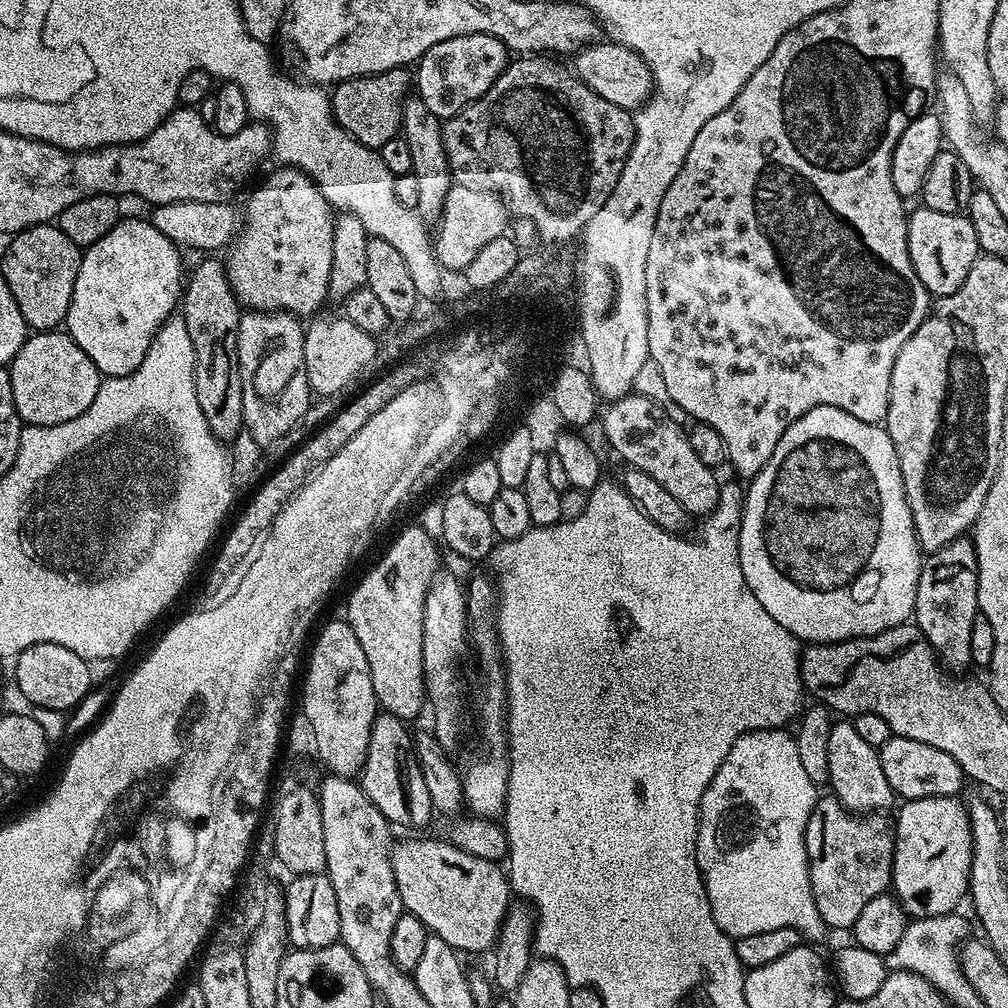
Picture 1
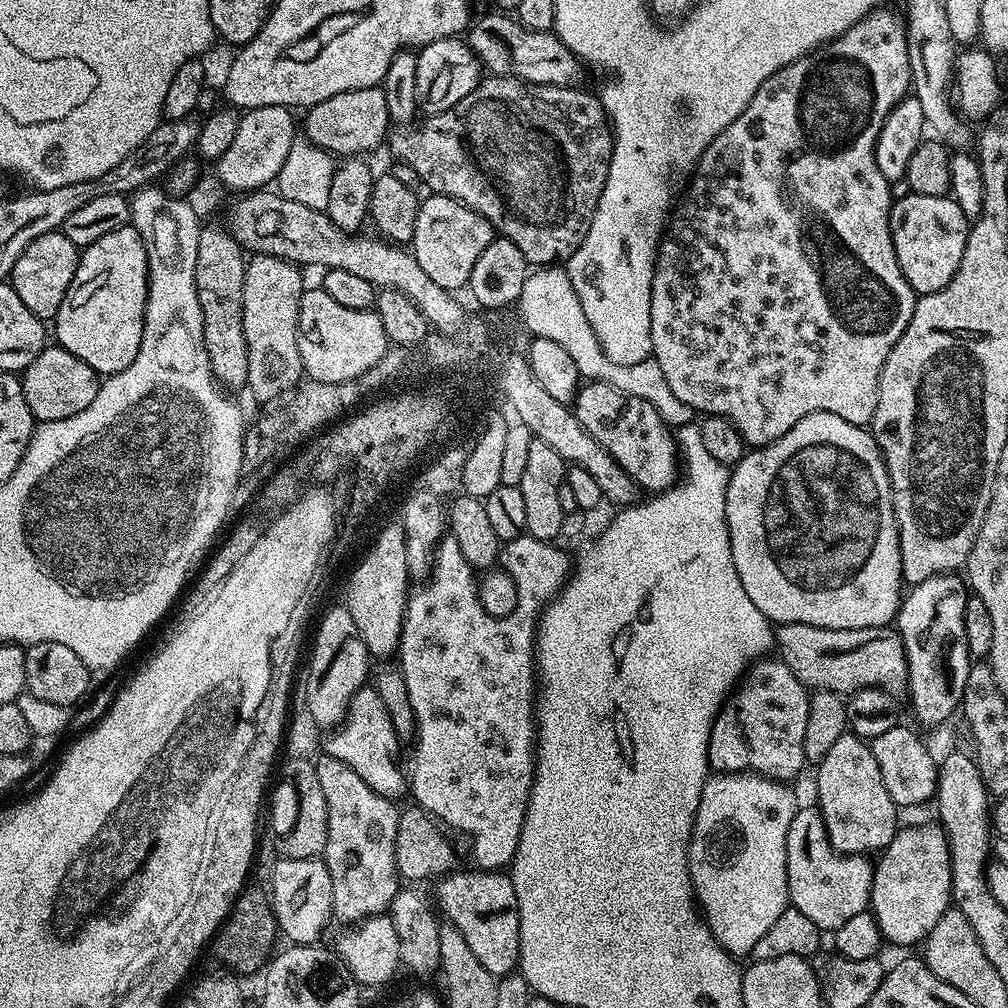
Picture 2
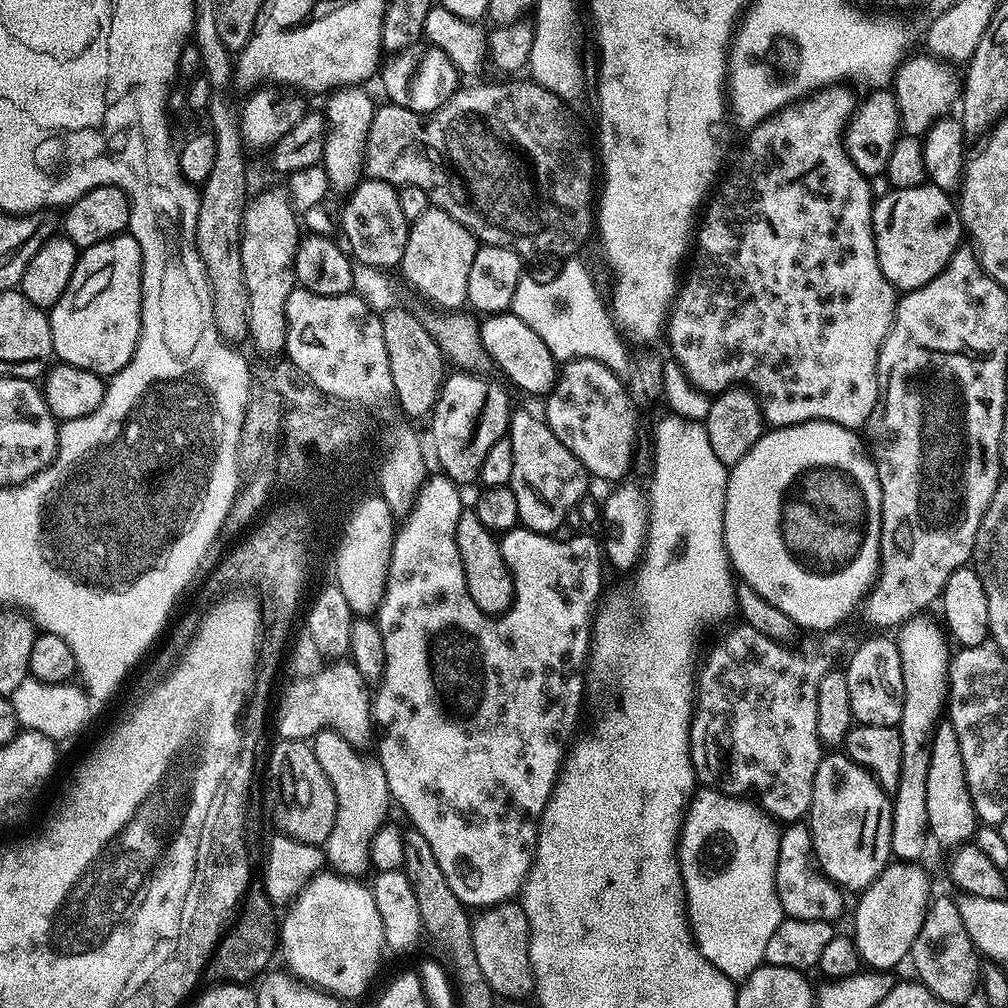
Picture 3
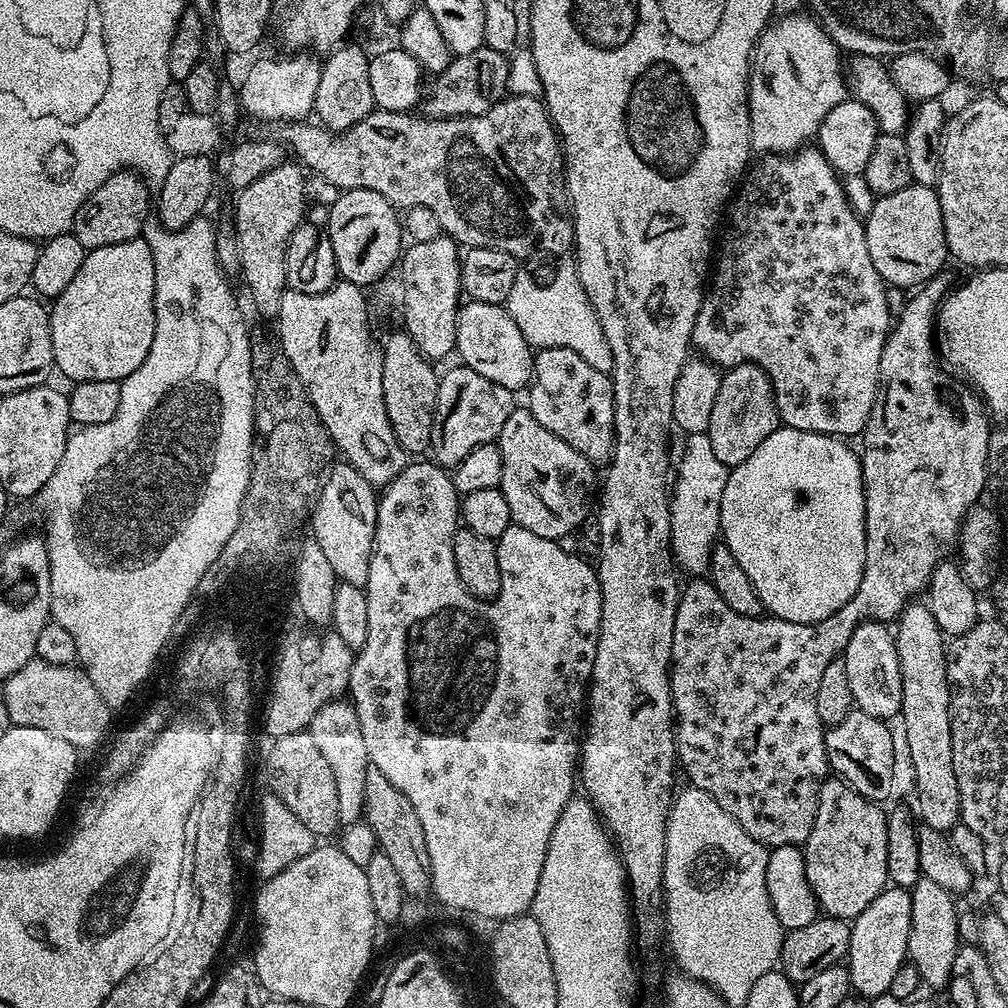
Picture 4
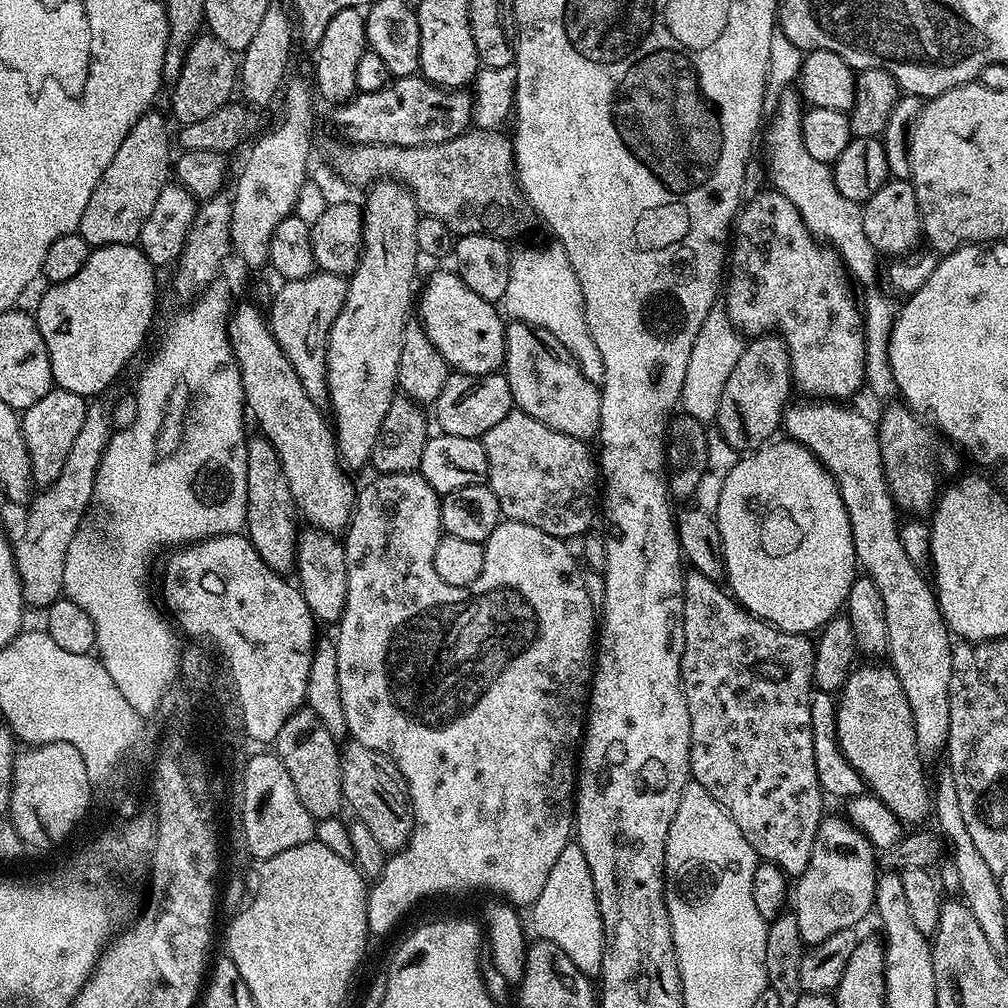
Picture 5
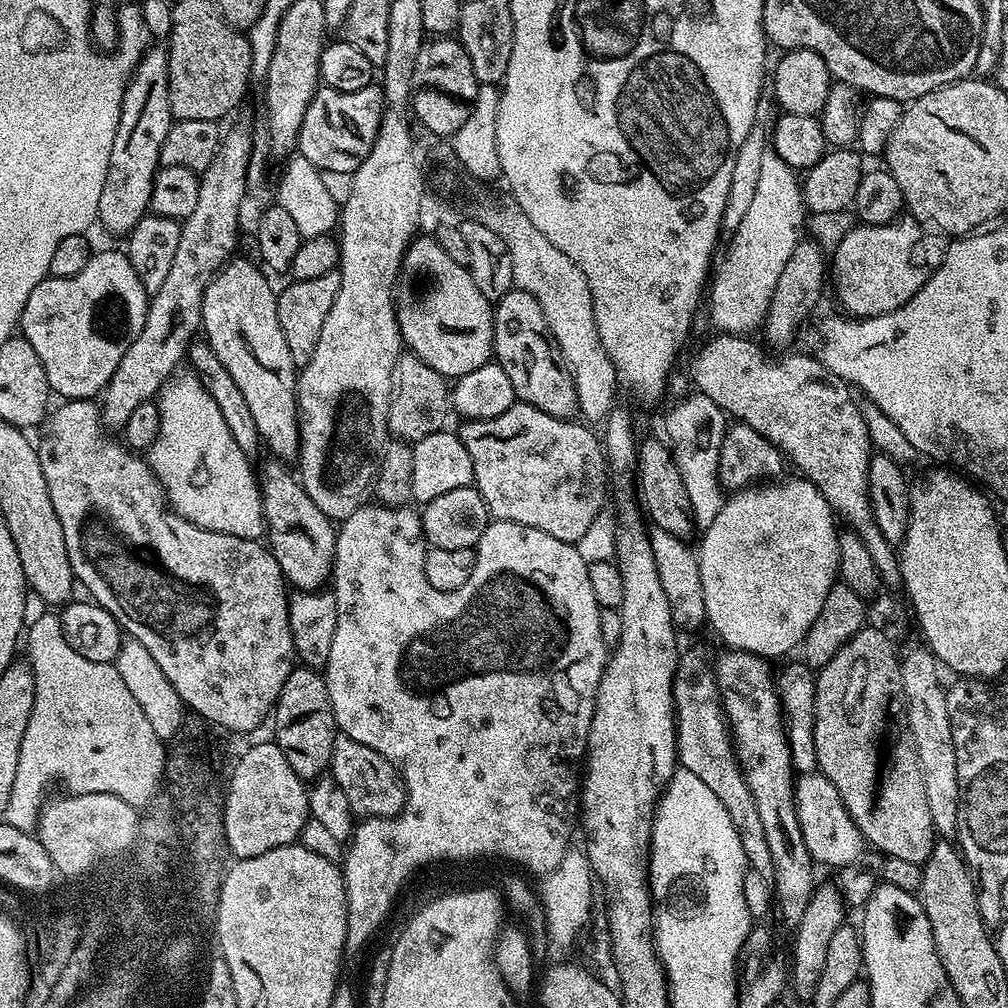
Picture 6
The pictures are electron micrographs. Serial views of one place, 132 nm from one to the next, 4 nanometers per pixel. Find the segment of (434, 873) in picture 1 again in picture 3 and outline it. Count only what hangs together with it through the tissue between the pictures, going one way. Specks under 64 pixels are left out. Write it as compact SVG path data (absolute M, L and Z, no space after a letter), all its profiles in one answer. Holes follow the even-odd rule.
M516 902L494 904L477 916L480 917L472 920L474 950L478 954L478 966L482 966L482 974L486 974L493 993L500 998L509 996L512 1000L531 997L534 981L528 957L528 919L523 907Z

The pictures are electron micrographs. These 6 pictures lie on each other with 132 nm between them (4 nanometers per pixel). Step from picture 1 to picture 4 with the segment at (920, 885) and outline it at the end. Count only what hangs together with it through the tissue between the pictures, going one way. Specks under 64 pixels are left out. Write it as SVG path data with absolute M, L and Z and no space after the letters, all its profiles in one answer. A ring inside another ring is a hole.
M895 886L885 887L883 892L851 921L852 933L846 957L846 967L850 974L852 992L860 998L887 996L892 991L894 974L908 955L910 938L910 898L911 891Z

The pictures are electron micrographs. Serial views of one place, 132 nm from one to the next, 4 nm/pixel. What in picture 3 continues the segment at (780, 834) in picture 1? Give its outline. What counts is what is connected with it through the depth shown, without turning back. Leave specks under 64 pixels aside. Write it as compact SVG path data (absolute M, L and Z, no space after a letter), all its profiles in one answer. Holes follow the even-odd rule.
M701 787L688 801L684 813L678 855L684 893L688 899L688 925L692 927L692 936L705 958L734 982L743 982L764 963L766 942L770 942L774 930L778 930L786 918L776 893L781 831L781 825L759 803L748 798L728 796L716 788Z

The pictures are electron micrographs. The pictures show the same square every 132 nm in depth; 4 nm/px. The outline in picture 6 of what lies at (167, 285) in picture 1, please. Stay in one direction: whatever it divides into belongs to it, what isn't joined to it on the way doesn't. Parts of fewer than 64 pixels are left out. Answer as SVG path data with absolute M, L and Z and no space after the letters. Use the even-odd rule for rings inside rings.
M97 251L70 278L49 276L47 280L38 282L34 290L30 290L30 298L26 298L26 306L20 315L19 331L23 339L34 346L38 358L46 370L49 389L56 392L64 400L90 400L99 397L108 387L110 378L114 378L114 370L118 370L118 362L122 362L122 354L130 350L130 342L138 338L142 326L146 322L150 294L142 286L130 258L123 252Z

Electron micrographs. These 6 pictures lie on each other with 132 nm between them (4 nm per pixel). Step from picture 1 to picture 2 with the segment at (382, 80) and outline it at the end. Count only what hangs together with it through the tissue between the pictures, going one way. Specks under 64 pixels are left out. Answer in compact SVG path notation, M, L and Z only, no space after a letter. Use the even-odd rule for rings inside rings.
M377 86L375 88L359 88L358 90L346 90L342 94L334 94L330 98L326 98L326 102L318 102L314 107L307 109L303 113L304 116L304 124L302 120L302 132L306 135L307 143L310 143L315 146L315 148L321 148L324 152L331 152L340 158L356 158L361 154L368 154L364 152L372 152L376 147L379 146L380 143L385 143L386 137L389 135L390 127L388 128L388 124L390 125L390 117L388 115L388 107L386 106L386 94L384 93L383 87Z

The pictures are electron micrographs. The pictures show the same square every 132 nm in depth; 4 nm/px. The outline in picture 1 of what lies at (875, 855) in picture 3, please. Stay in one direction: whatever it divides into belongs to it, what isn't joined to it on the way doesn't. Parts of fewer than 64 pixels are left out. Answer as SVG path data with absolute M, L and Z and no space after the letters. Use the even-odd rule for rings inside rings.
M840 718L833 723L828 743L828 757L830 758L828 784L836 791L833 792L835 799L845 808L856 814L872 814L877 810L888 810L884 808L891 806L894 793L886 782L886 774L882 774L880 753L874 746L866 746L866 741L847 719Z

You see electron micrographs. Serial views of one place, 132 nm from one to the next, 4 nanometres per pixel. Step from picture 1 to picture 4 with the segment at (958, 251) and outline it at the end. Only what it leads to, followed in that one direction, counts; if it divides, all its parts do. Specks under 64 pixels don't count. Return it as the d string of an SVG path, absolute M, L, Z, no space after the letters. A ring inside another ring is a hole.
M911 183L898 194L886 194L879 197L864 220L866 234L866 250L870 250L870 262L874 262L874 270L884 279L885 285L901 290L915 290L921 284L941 275L944 263L949 263L950 253L946 246L946 230L942 226L942 206L938 202L935 188L927 188L918 183Z

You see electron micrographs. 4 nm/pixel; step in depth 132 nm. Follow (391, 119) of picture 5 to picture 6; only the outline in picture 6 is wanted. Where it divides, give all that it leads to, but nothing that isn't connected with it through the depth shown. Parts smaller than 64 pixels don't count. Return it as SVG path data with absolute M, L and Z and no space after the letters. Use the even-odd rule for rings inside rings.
M375 83L353 92L339 92L321 86L317 88L310 106L306 106L306 118L302 118L302 130L296 143L299 155L312 162L321 172L356 172L374 146L383 113L384 91Z

